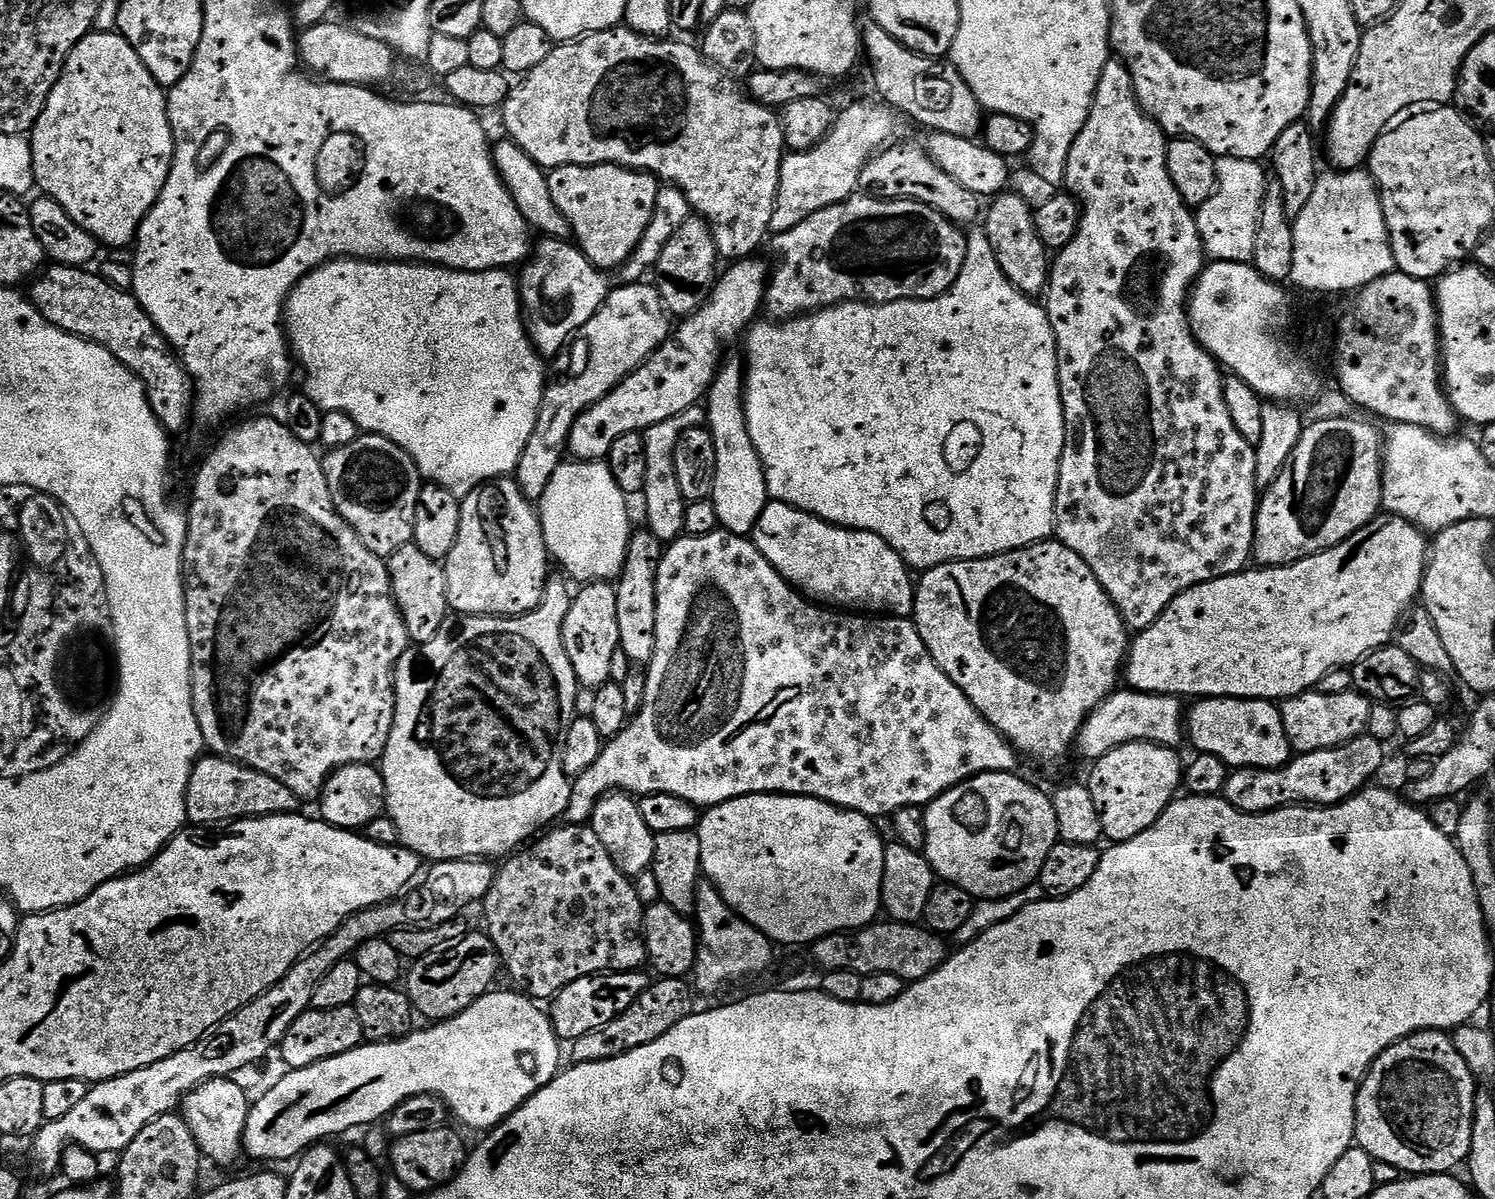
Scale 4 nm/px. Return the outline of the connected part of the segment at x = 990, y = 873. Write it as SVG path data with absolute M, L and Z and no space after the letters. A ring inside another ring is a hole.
M980 772L970 777L969 780L964 780L958 786L946 790L938 799L931 800L924 808L924 817L926 818L926 846L923 853L927 856L928 863L932 865L933 872L941 881L966 890L976 900L997 900L1003 896L1018 894L1026 886L1037 883L1042 870L1042 862L1046 862L1046 854L1050 854L1052 847L1060 840L1058 818L1054 818L1051 795L1047 791L1044 793L1042 789L1035 788L1030 781L1023 780L1016 772Z

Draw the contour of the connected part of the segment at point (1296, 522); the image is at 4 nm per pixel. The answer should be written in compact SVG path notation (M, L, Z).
M1351 415L1337 420L1316 420L1305 427L1292 459L1281 470L1280 477L1267 485L1265 492L1268 493L1259 497L1252 543L1252 555L1257 565L1281 568L1283 564L1293 564L1307 556L1325 552L1377 519L1384 489L1382 432L1371 424L1371 419L1356 419Z

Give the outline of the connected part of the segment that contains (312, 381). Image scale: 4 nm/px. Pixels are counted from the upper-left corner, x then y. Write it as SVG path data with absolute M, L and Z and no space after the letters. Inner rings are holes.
M355 258L333 260L296 283L296 289L288 296L284 324L291 351L299 367L301 364L308 375L306 395L320 407L320 411L350 414L361 433L385 436L390 438L390 442L402 446L402 450L416 459L425 481L440 484L455 496L463 498L489 480L499 480L515 473L522 450L526 450L526 442L530 442L530 434L534 434L534 426L538 422L546 375L545 361L532 345L524 328L518 280L511 271L492 268L488 272L456 272L453 268L419 262L377 262Z

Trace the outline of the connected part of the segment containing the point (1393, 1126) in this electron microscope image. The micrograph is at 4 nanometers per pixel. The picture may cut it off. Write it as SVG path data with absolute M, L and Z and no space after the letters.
M1416 1032L1413 1036L1402 1038L1394 1046L1390 1046L1372 1063L1366 1078L1360 1084L1360 1089L1356 1095L1356 1135L1355 1143L1362 1150L1366 1150L1373 1161L1381 1160L1390 1162L1401 1174L1411 1174L1412 1176L1438 1176L1451 1173L1452 1168L1456 1168L1465 1163L1470 1154L1470 1130L1472 1129L1472 1119L1474 1118L1474 1102L1476 1101L1476 1090L1478 1087L1477 1077L1473 1076L1470 1066L1458 1054L1454 1046L1451 1035L1448 1032Z

